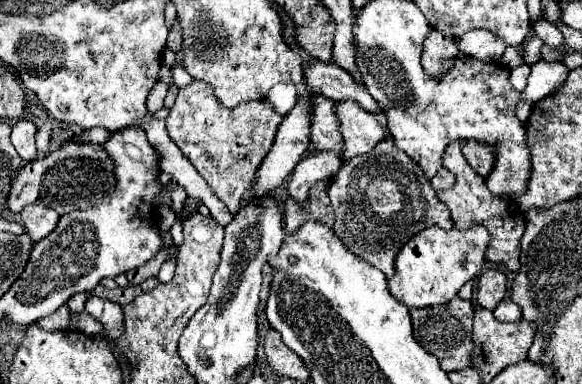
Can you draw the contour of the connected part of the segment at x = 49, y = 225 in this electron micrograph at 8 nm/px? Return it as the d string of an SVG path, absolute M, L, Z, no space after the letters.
M35 203L31 207L23 207L21 219L23 219L25 231L29 233L29 237L33 241L41 241L55 229L59 215L51 211L49 207L41 207L41 203Z

